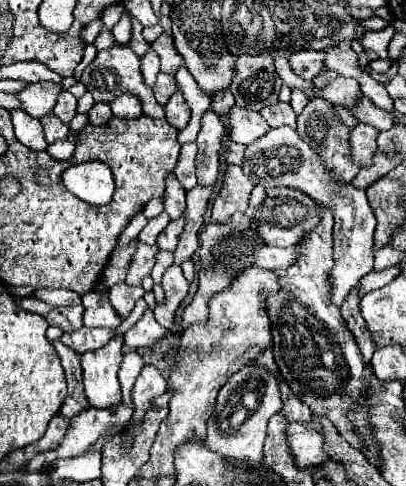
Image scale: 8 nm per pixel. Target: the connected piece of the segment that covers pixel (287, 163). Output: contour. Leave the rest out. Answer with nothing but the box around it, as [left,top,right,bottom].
[243,126,375,306]

